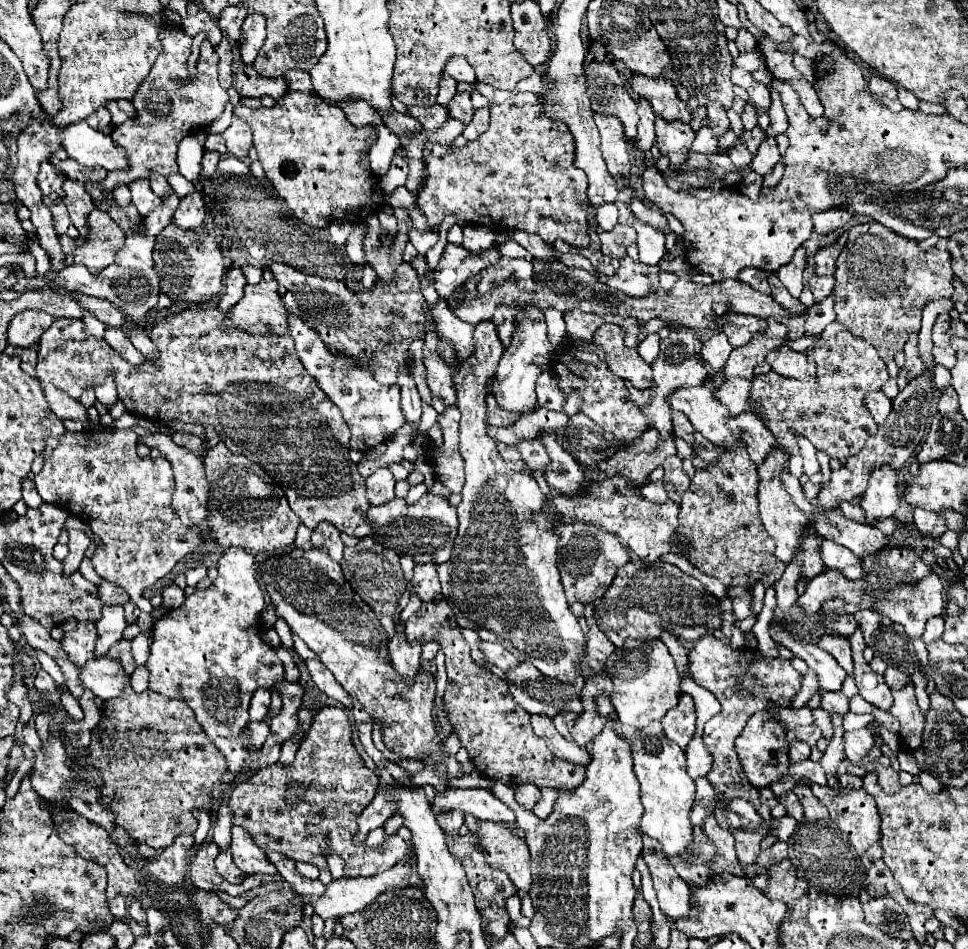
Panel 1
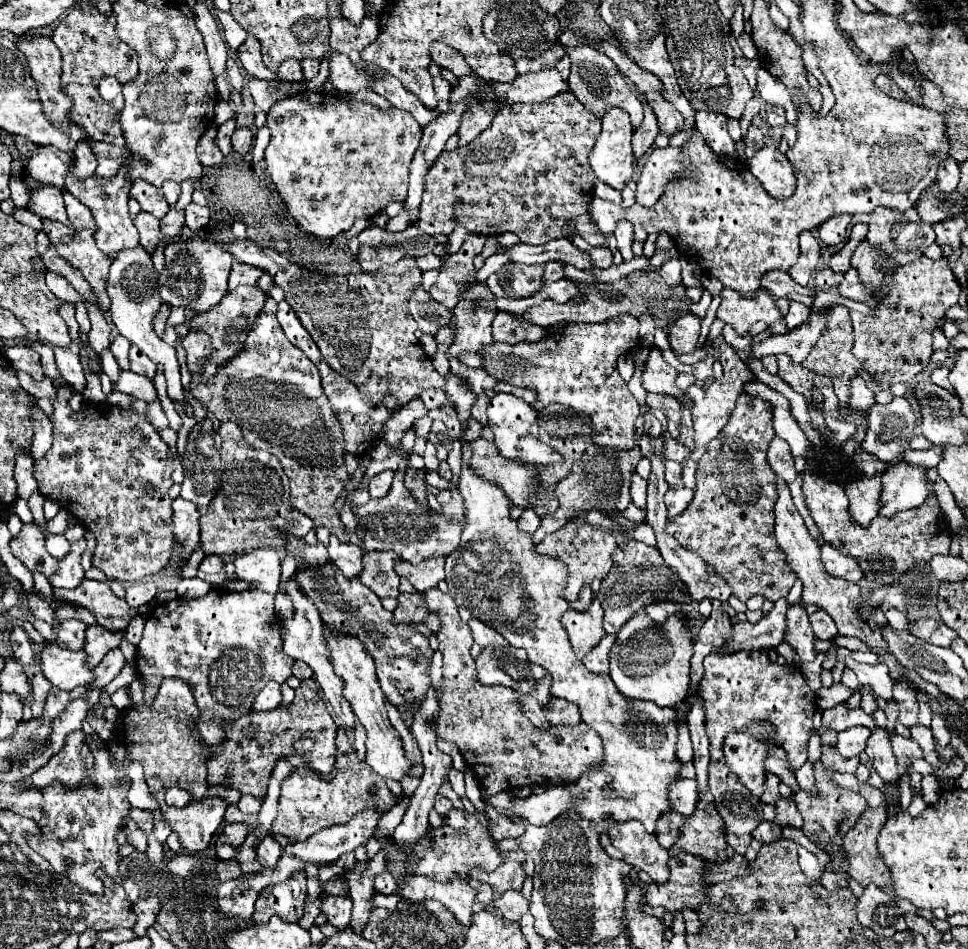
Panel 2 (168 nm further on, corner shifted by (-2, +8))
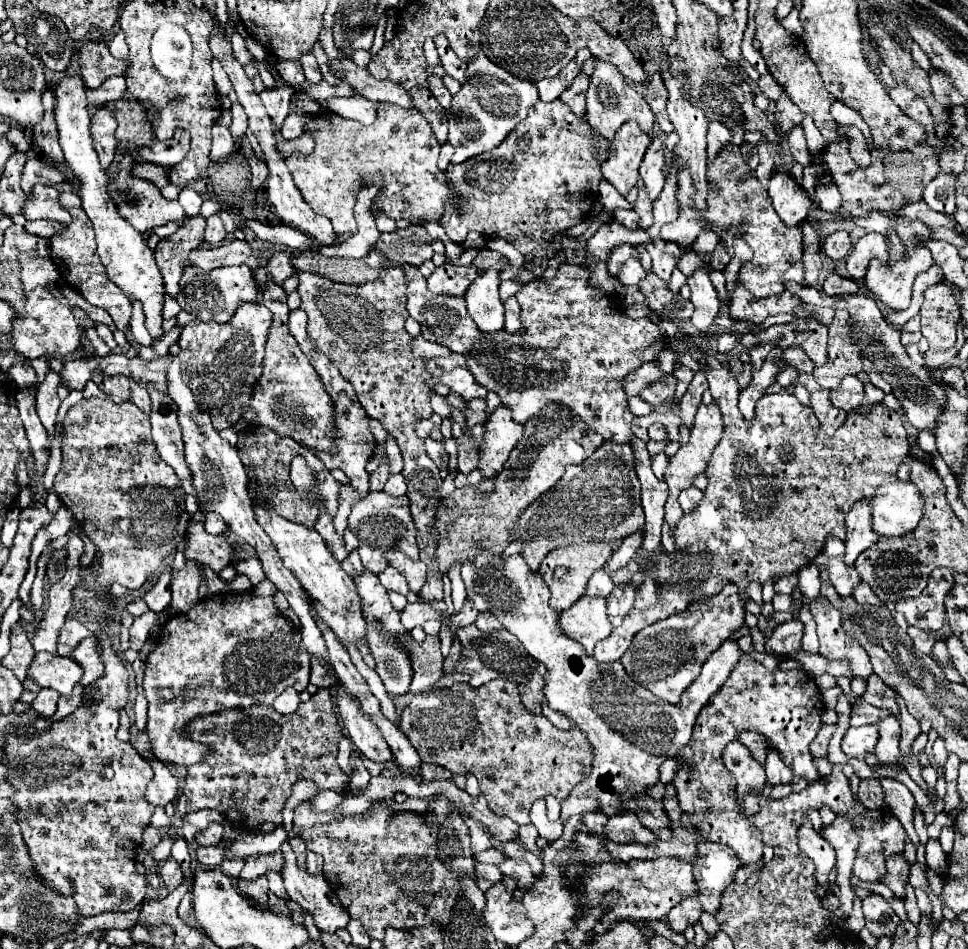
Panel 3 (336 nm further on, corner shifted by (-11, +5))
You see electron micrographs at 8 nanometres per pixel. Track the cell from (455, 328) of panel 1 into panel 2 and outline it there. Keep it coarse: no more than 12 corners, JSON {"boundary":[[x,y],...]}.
{"boundary":[[469,235],[461,249],[443,257],[429,293],[453,309],[473,273],[483,235]]}

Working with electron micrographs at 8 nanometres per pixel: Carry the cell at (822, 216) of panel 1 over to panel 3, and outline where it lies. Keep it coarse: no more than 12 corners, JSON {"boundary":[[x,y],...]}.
{"boundary":[[846,230],[824,240],[824,252],[832,260],[846,258],[852,242]]}

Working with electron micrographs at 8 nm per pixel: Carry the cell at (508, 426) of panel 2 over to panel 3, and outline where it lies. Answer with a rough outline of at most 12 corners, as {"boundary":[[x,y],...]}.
{"boundary":[[498,406],[480,446],[484,478],[502,470],[524,434],[508,406]]}

